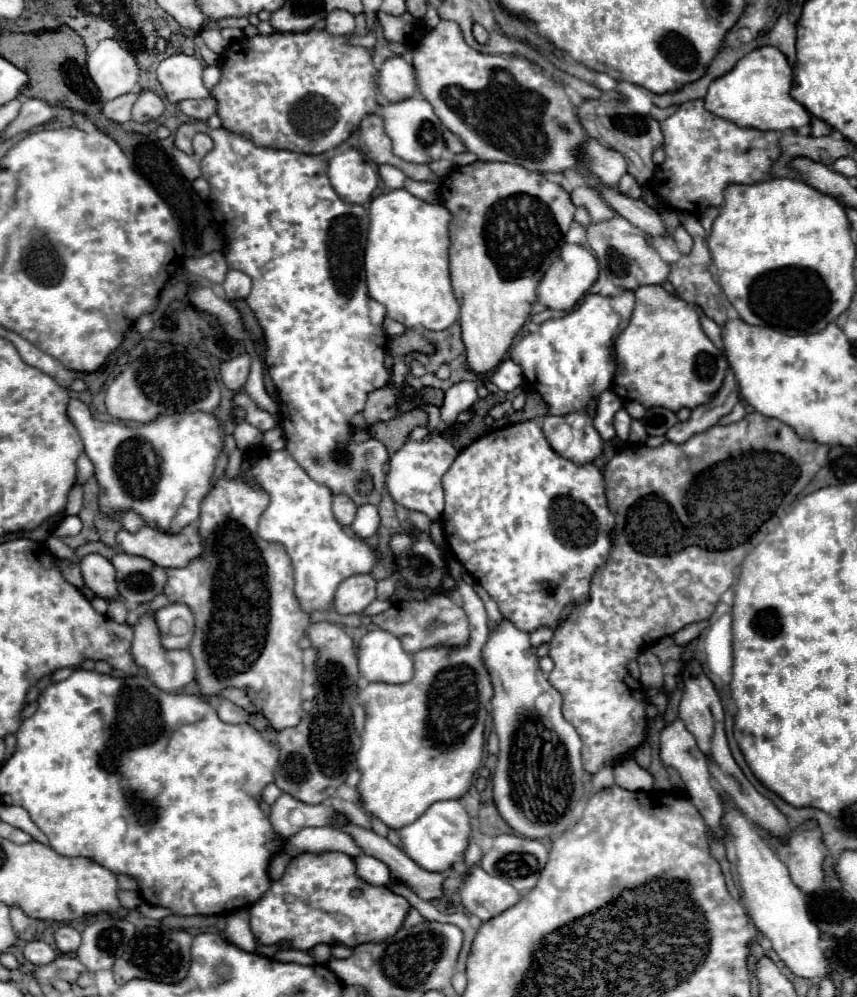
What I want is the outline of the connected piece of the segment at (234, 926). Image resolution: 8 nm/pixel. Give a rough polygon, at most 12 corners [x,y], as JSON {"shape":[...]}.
{"shape":[[248,908],[226,916],[224,934],[234,946],[254,952]]}

